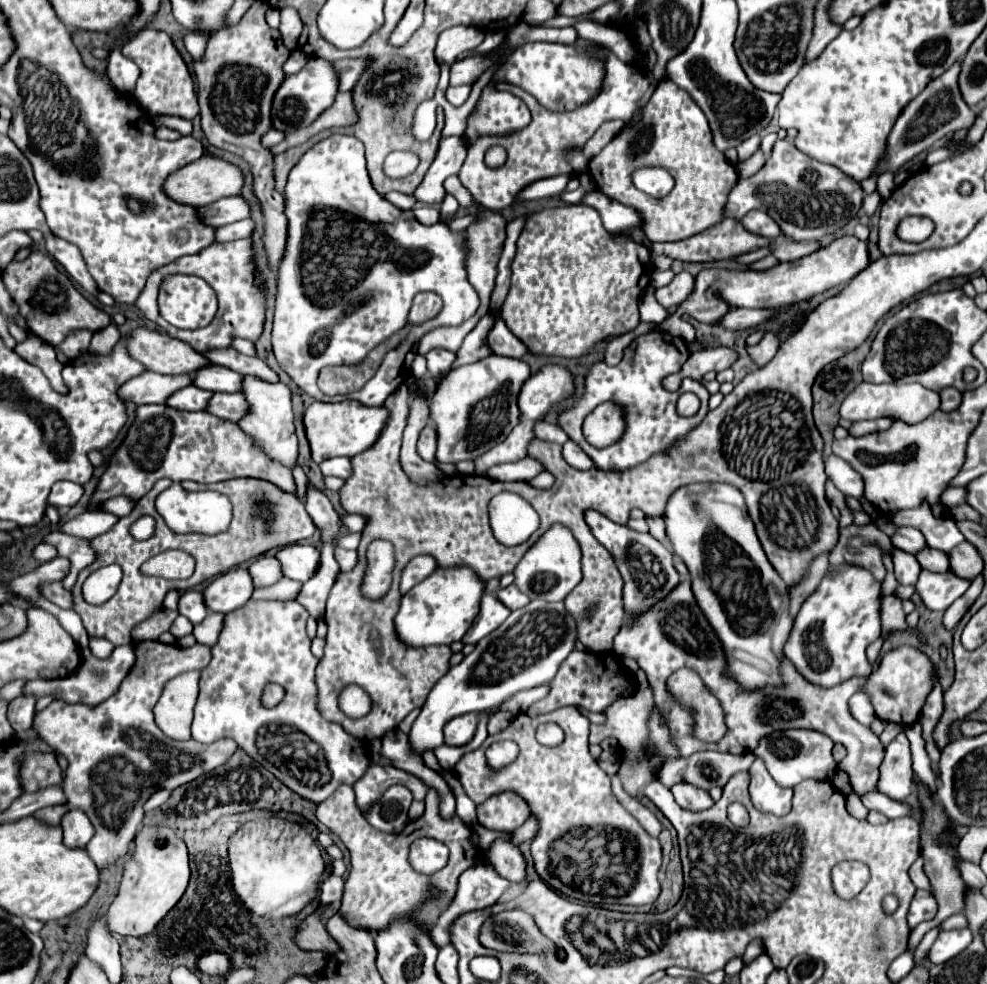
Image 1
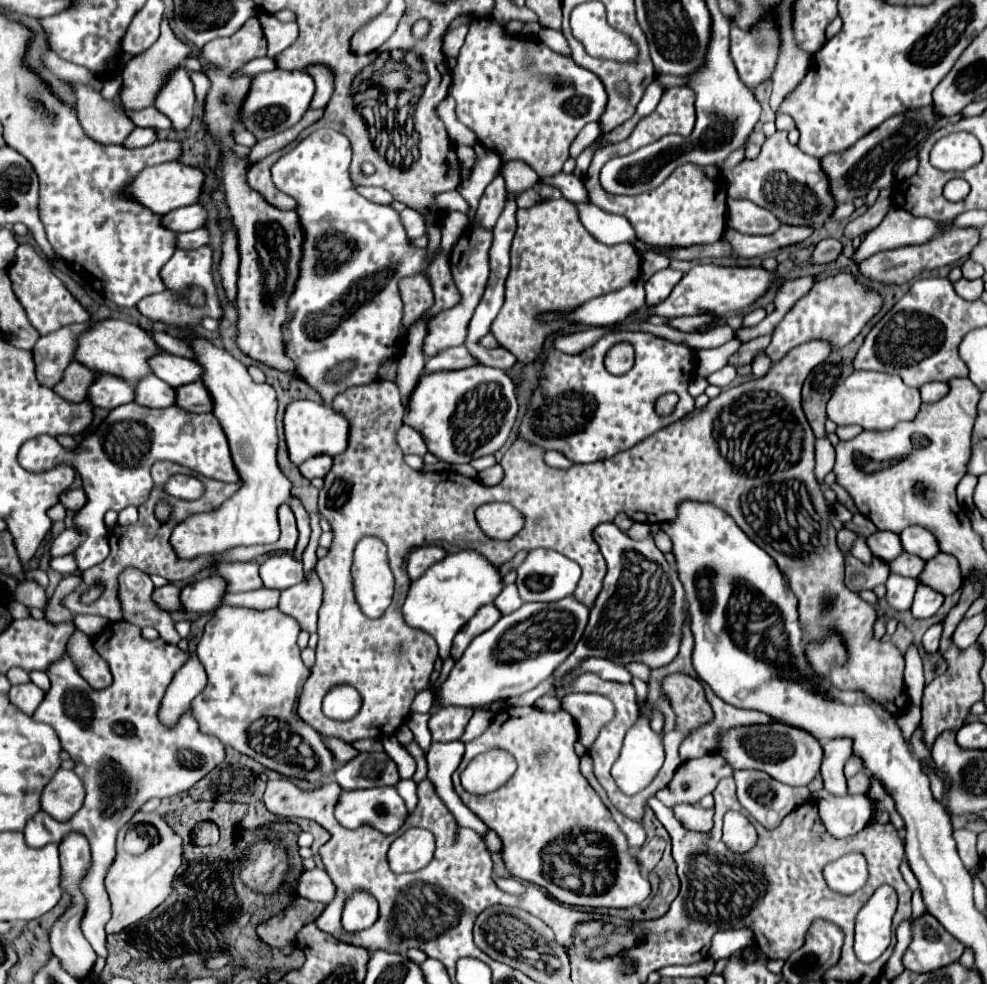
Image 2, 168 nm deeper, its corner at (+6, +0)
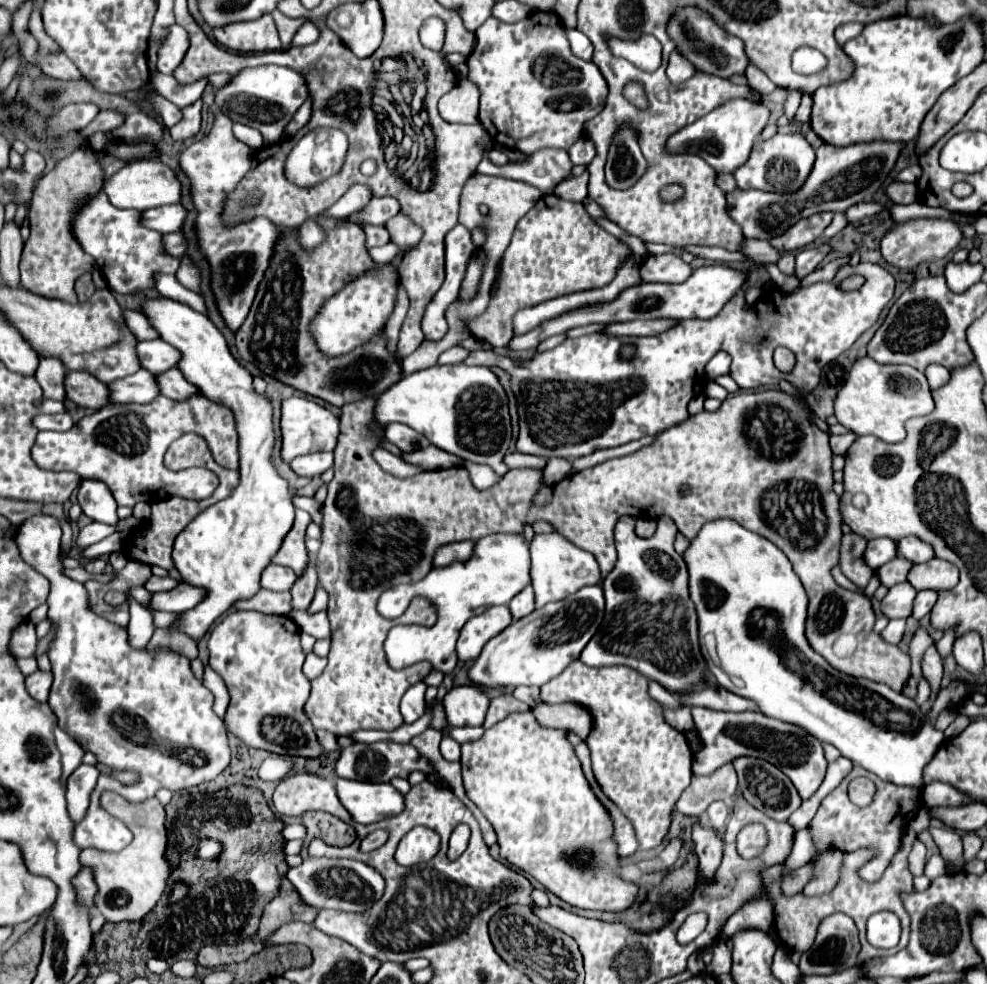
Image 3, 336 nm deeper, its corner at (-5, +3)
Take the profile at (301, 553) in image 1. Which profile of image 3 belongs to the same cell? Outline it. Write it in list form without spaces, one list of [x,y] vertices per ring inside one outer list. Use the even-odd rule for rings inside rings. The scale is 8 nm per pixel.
[[[267,565],[261,577],[261,587],[269,589],[269,591],[289,591],[293,587],[293,583],[297,581],[295,571],[291,571],[289,567],[283,565]]]

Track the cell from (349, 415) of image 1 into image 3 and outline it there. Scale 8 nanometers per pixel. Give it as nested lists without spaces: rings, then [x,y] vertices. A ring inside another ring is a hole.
[[[291,397],[283,401],[281,415],[281,431],[283,431],[283,459],[291,463],[295,457],[317,453],[317,451],[333,451],[339,439],[339,417],[333,415],[323,405],[305,397]]]

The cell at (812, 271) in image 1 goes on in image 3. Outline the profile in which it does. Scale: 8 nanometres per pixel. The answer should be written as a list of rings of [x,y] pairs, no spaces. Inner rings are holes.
[[[703,265],[693,275],[679,285],[661,285],[661,283],[641,283],[639,287],[629,287],[615,299],[615,303],[607,303],[607,307],[587,307],[587,311],[575,311],[575,315],[563,315],[563,319],[551,319],[551,323],[543,323],[543,327],[535,327],[523,335],[515,335],[507,345],[511,351],[527,351],[537,347],[543,339],[565,333],[579,325],[589,323],[617,323],[617,321],[635,321],[635,319],[711,319],[715,317],[743,287],[747,287],[747,271],[737,271],[727,265]]]

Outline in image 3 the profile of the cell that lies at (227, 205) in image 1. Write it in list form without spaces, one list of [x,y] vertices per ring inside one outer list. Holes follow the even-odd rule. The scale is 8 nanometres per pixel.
[[[175,203],[175,205],[143,211],[143,225],[167,235],[173,231],[181,231],[185,217],[187,217],[187,209],[181,203]]]

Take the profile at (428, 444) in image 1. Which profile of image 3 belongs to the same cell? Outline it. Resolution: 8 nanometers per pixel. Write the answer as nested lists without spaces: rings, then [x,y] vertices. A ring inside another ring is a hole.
[[[389,423],[385,429],[385,437],[393,445],[397,445],[403,453],[425,449],[429,445],[427,437],[419,435],[417,431],[413,431],[409,425],[403,425],[403,423]]]

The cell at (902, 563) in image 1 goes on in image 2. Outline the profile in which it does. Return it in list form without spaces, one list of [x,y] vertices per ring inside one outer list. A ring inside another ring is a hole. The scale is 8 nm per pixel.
[[[890,574],[886,582],[886,602],[890,608],[898,612],[906,612],[912,606],[912,598],[918,582],[912,578],[904,578],[898,574]]]

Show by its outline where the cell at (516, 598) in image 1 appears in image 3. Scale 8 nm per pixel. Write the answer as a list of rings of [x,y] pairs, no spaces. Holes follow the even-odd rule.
[[[525,587],[521,593],[517,593],[511,603],[509,603],[511,615],[513,619],[521,619],[521,615],[529,615],[535,609],[535,601],[533,601],[533,589]]]

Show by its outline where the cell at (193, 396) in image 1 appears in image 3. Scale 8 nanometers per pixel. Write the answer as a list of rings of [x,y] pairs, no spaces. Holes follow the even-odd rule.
[[[139,369],[135,375],[109,385],[111,403],[151,403],[161,395],[157,379],[151,371]]]

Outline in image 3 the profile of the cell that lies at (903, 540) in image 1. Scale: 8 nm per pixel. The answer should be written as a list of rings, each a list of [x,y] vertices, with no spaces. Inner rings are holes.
[[[887,537],[871,539],[867,545],[867,551],[865,551],[867,565],[873,569],[885,565],[887,561],[891,561],[895,557],[897,557],[897,543],[893,539],[887,539]]]

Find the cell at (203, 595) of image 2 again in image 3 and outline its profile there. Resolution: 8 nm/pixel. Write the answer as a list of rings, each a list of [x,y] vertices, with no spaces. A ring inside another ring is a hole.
[[[179,583],[179,587],[167,593],[153,593],[151,607],[155,611],[175,611],[185,613],[197,607],[205,599],[207,591],[203,587],[195,587],[191,583]]]

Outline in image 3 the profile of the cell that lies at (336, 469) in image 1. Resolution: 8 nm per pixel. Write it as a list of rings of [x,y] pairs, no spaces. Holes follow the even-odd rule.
[[[311,453],[299,459],[293,459],[291,469],[301,477],[317,477],[323,471],[333,467],[333,453]]]

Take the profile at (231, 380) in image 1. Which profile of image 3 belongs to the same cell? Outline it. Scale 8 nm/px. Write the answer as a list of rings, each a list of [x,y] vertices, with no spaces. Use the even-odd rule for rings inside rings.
[[[163,339],[141,341],[137,351],[139,351],[141,365],[147,371],[151,371],[153,375],[161,375],[161,373],[177,367],[177,363],[181,361],[181,353],[175,347],[171,347],[169,343],[165,343]]]

